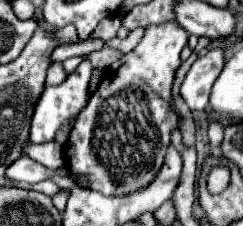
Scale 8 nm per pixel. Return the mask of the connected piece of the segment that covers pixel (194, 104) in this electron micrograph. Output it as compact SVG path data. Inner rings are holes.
M216 47L192 63L180 87L180 95L190 111L204 111L208 107L208 93L212 89L212 81L216 81L216 73L220 73L224 61L224 51Z

